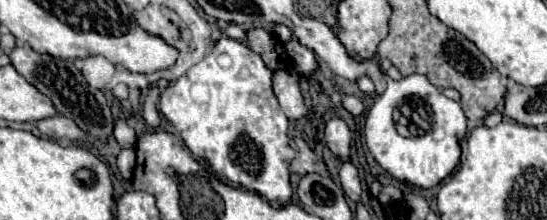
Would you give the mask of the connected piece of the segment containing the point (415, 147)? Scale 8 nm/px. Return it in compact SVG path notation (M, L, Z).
M411 74L407 78L401 78L399 82L389 80L387 90L371 106L365 122L365 140L367 140L369 152L379 162L379 166L387 170L393 178L417 188L433 188L455 170L461 156L459 142L465 138L465 134L467 134L467 118L459 102L443 96L441 90L435 88L421 74Z

